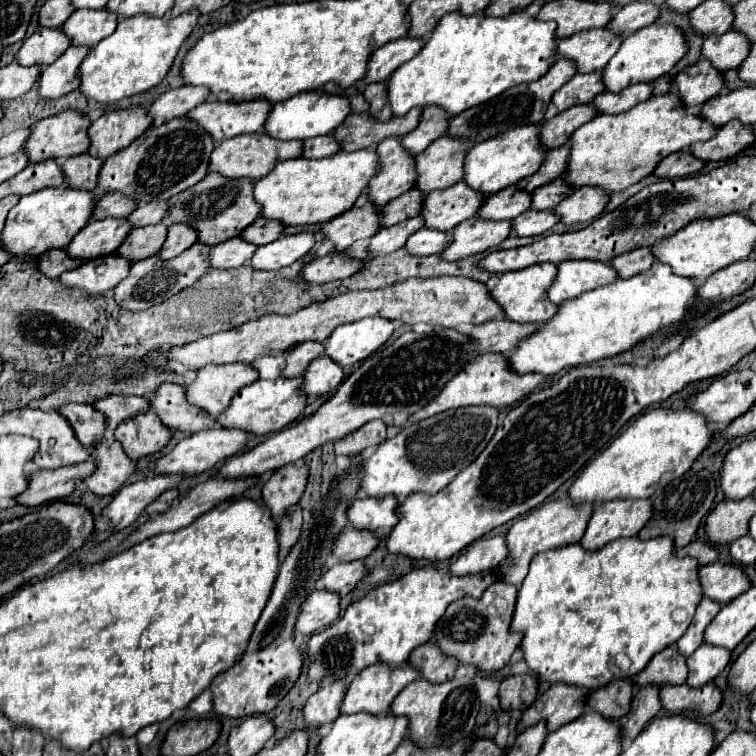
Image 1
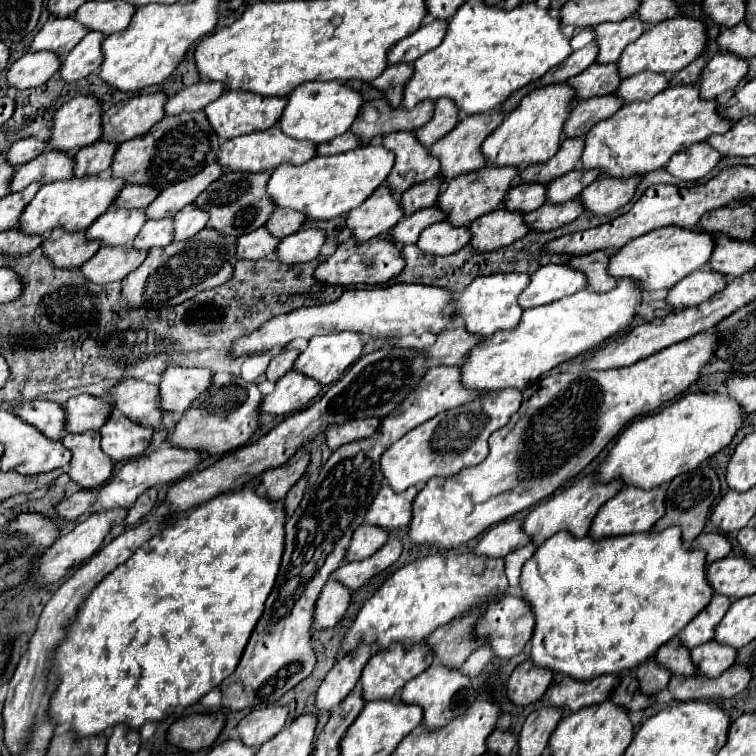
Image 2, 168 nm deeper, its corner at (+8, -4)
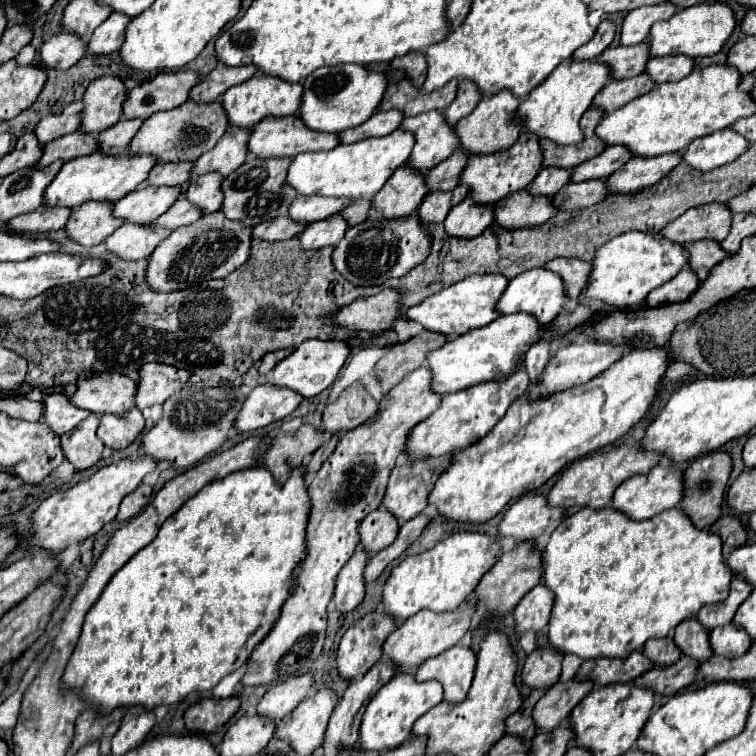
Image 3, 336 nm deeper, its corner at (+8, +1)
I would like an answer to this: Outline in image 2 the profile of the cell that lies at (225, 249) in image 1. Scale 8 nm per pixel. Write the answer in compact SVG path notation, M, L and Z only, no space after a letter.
M259 228L255 232L249 232L241 238L237 238L237 244L235 244L237 260L265 258L265 256L273 254L277 244L279 244L279 238L273 238L265 228Z

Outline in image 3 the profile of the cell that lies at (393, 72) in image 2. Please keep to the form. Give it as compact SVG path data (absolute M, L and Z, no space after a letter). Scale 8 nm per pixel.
M415 51L415 53L407 53L399 59L395 59L391 63L397 69L405 69L405 73L413 79L413 83L419 87L423 85L423 77L427 77L427 61L423 51Z

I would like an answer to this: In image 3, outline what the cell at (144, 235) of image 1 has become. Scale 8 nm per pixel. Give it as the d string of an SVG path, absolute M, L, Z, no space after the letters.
M179 197L169 207L169 211L163 213L163 217L159 217L157 221L153 221L153 225L165 227L165 229L177 229L181 225L195 223L199 217L203 217L201 209L195 209L195 205L191 205L191 201L187 201L185 197Z

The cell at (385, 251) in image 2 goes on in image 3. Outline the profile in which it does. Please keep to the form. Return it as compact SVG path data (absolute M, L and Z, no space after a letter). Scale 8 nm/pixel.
M417 213L399 219L363 221L347 229L345 237L333 251L333 265L353 285L383 285L391 277L403 277L415 265L427 259L431 249L431 233L423 229Z

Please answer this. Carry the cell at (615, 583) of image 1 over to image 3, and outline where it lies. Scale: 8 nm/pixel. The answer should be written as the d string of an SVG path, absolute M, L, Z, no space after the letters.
M673 507L667 513L659 513L659 517L651 517L647 521L631 521L631 517L623 517L621 513L615 513L615 509L581 509L575 515L567 517L551 535L547 547L543 549L543 565L545 565L545 585L555 593L555 605L549 621L549 643L561 651L561 653L573 653L581 659L595 659L595 657L621 657L625 659L633 651L641 651L647 639L653 637L667 637L671 629L675 629L681 621L693 617L703 605L719 603L727 599L729 583L733 573L727 569L727 563L721 553L723 541L715 533L707 533L707 529L697 529L693 521L679 509Z

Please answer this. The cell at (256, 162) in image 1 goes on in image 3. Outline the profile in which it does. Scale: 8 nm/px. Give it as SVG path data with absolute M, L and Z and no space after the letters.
M299 115L291 117L265 117L259 125L253 127L253 135L249 139L249 151L257 157L295 157L305 151L331 151L339 145L337 133L313 133L307 129Z

